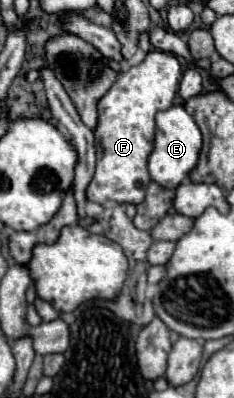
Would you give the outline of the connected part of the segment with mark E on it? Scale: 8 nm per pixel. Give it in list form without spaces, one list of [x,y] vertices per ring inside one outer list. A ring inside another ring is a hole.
[[[172,105],[164,111],[158,111],[156,129],[160,133],[156,133],[154,137],[154,149],[148,157],[148,171],[150,171],[150,177],[162,187],[176,189],[198,163],[198,153],[202,149],[202,133],[196,121],[192,119],[192,115],[188,115],[188,111],[182,105]]]

